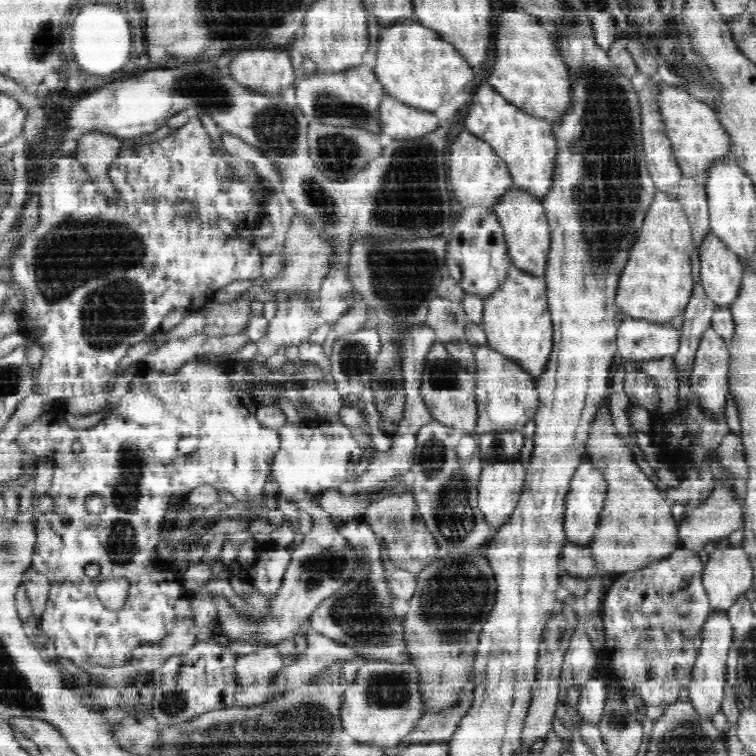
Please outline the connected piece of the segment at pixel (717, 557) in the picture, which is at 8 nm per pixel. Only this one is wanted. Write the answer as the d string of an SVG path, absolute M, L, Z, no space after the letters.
M742 547L715 549L710 554L702 582L709 596L712 612L726 612L753 585L754 569Z

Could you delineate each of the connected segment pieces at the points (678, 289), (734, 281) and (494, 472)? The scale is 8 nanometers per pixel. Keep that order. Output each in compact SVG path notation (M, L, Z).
M657 191L617 288L615 301L626 316L663 324L685 311L694 286L690 269L690 256L694 252L691 230L678 199L672 193Z
M710 232L706 238L699 244L699 260L700 260L700 284L704 287L704 291L710 300L713 300L718 307L728 307L732 305L736 298L739 298L740 288L744 281L744 264L733 253L720 237Z
M518 461L483 464L479 479L479 510L485 520L500 529L508 523L525 489L527 467Z

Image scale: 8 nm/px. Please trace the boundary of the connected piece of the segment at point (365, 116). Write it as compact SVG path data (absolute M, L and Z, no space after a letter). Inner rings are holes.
M374 66L353 69L355 68L340 73L315 73L298 77L293 85L296 88L296 105L310 122L320 121L332 126L356 127L379 136L379 106L385 97L384 87L374 74Z

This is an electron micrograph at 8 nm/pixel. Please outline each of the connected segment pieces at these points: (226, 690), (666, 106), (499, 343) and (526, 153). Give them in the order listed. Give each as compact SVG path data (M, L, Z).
M216 640L194 642L180 656L170 656L158 670L150 672L154 694L153 717L160 726L172 726L188 722L204 712L216 712L220 708L231 707L234 704L234 690L238 692L235 665L236 656L228 648L222 648Z
M660 83L659 110L663 114L667 136L671 140L672 152L678 161L682 176L704 181L708 170L732 152L732 139L720 123L716 110L705 102L700 102L684 89Z
M513 264L508 273L504 286L484 299L481 324L486 333L486 344L538 378L546 370L554 340L554 328L547 303L547 280L530 275Z
M488 84L478 86L478 92L468 105L470 108L464 119L466 132L486 142L506 161L515 188L520 188L542 200L555 181L556 154L559 152L556 149L557 138L552 129L552 122L528 114L508 102L504 95L500 95Z

